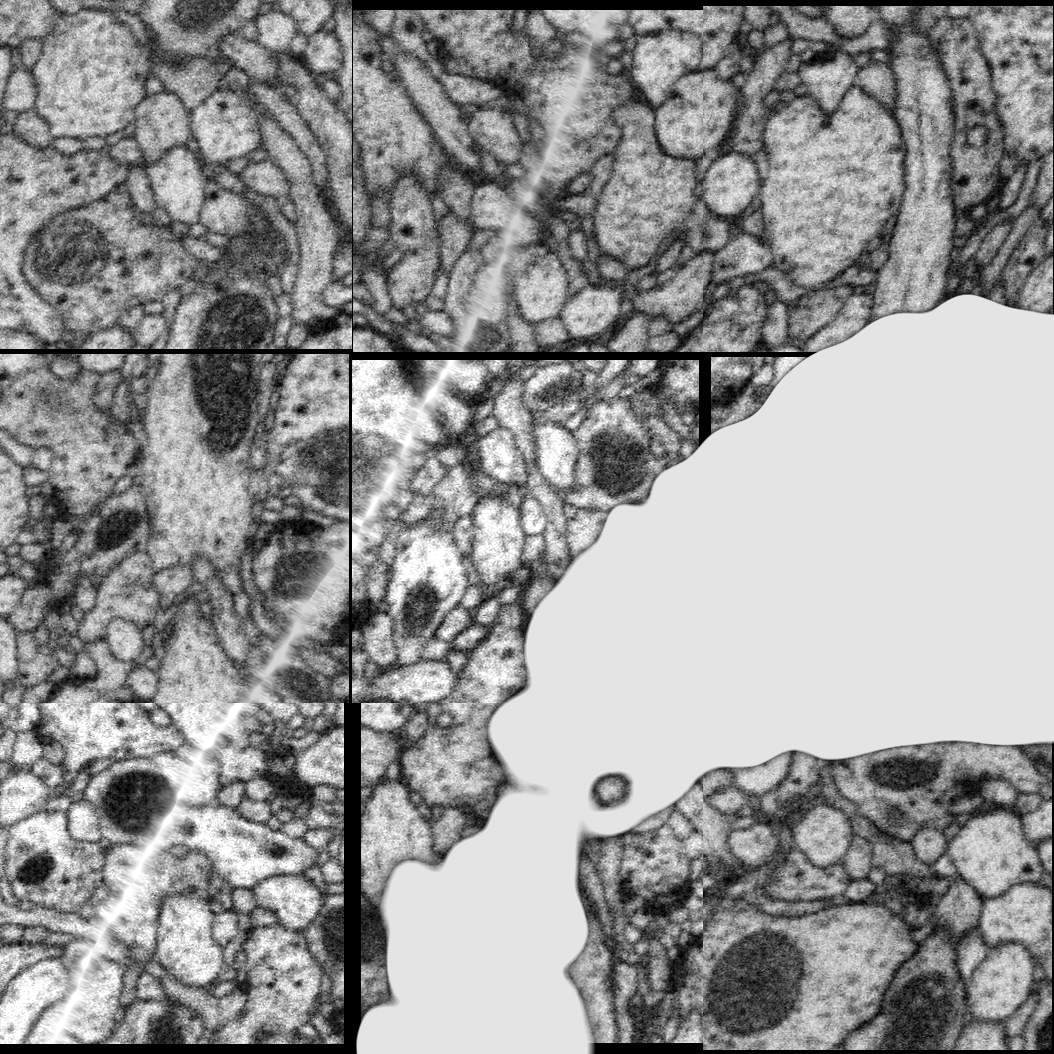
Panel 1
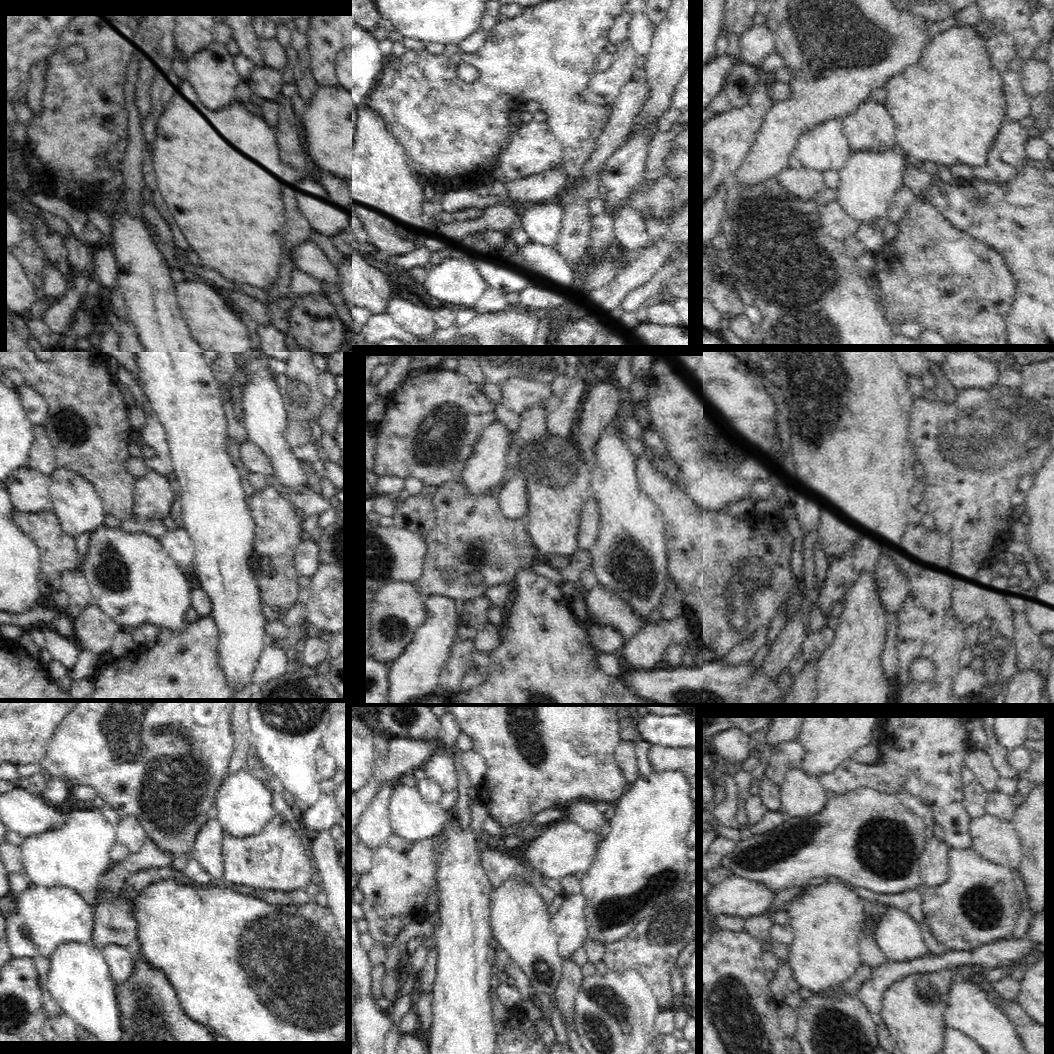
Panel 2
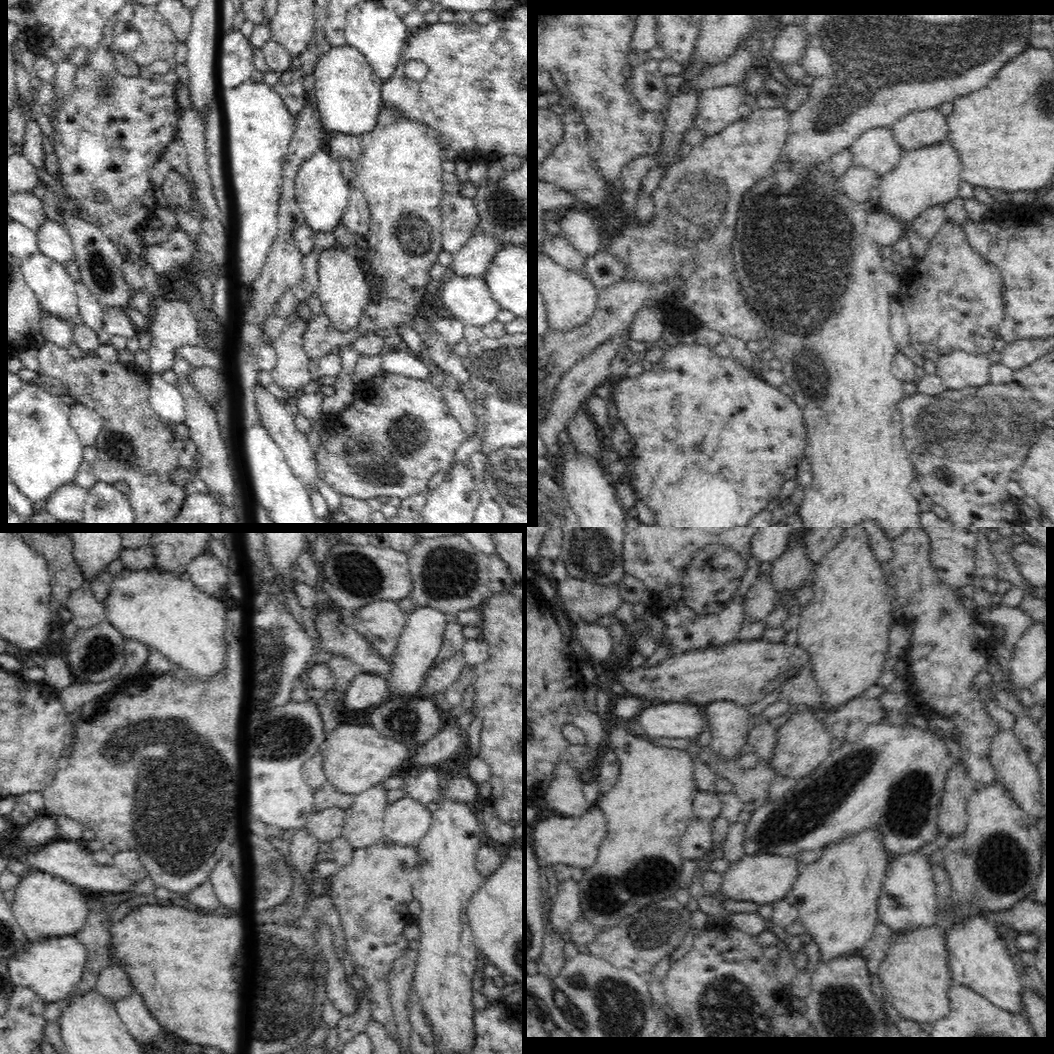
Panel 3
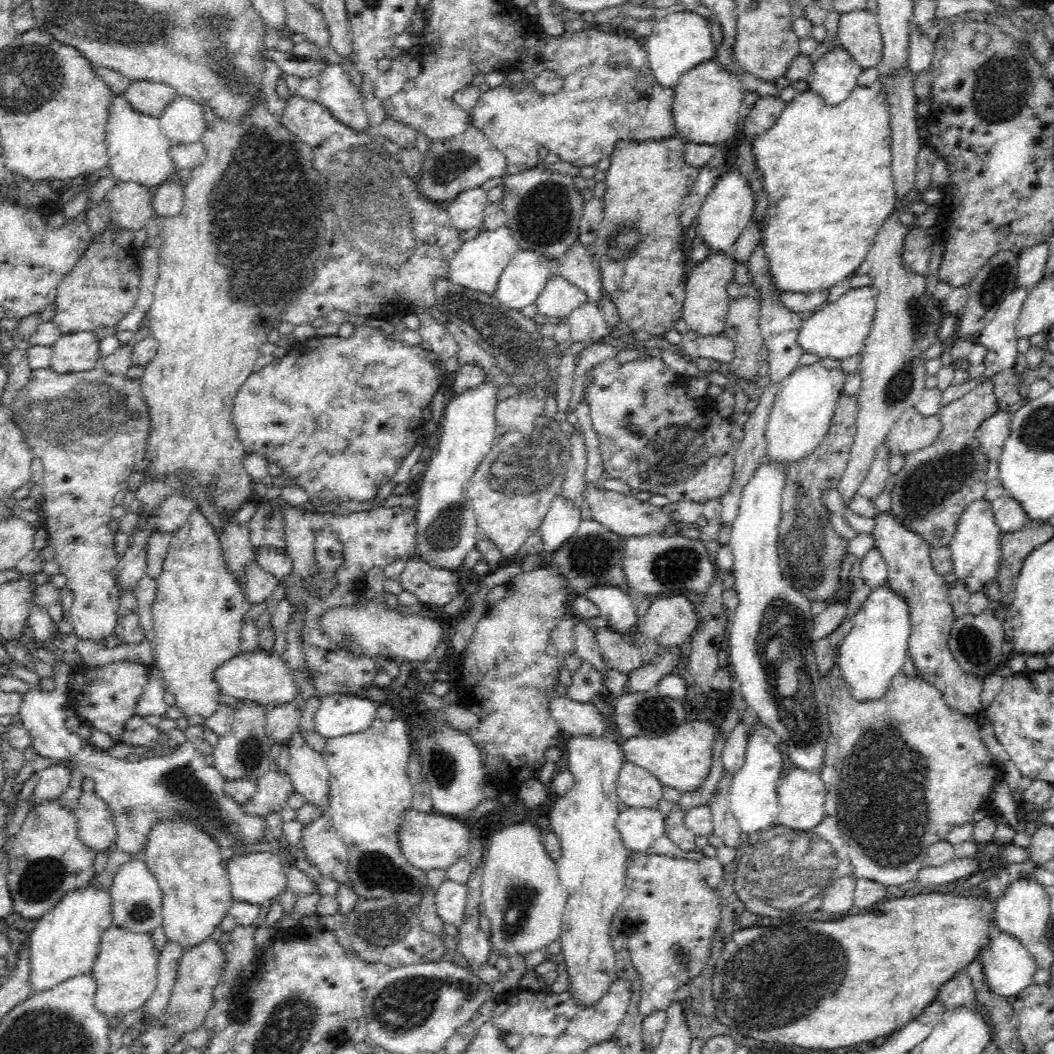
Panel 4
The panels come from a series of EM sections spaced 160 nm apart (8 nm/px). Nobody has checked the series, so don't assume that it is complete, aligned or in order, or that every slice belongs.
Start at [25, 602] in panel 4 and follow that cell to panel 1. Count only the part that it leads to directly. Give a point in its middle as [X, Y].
[3, 595]

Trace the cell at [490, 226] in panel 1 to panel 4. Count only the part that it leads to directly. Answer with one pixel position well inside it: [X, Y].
[466, 212]

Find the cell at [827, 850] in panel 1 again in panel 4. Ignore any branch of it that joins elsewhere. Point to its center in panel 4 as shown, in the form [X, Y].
[801, 796]

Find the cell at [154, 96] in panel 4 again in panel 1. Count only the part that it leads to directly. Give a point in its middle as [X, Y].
[161, 119]

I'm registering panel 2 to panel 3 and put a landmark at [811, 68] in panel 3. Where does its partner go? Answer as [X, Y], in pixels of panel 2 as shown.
[776, 55]

